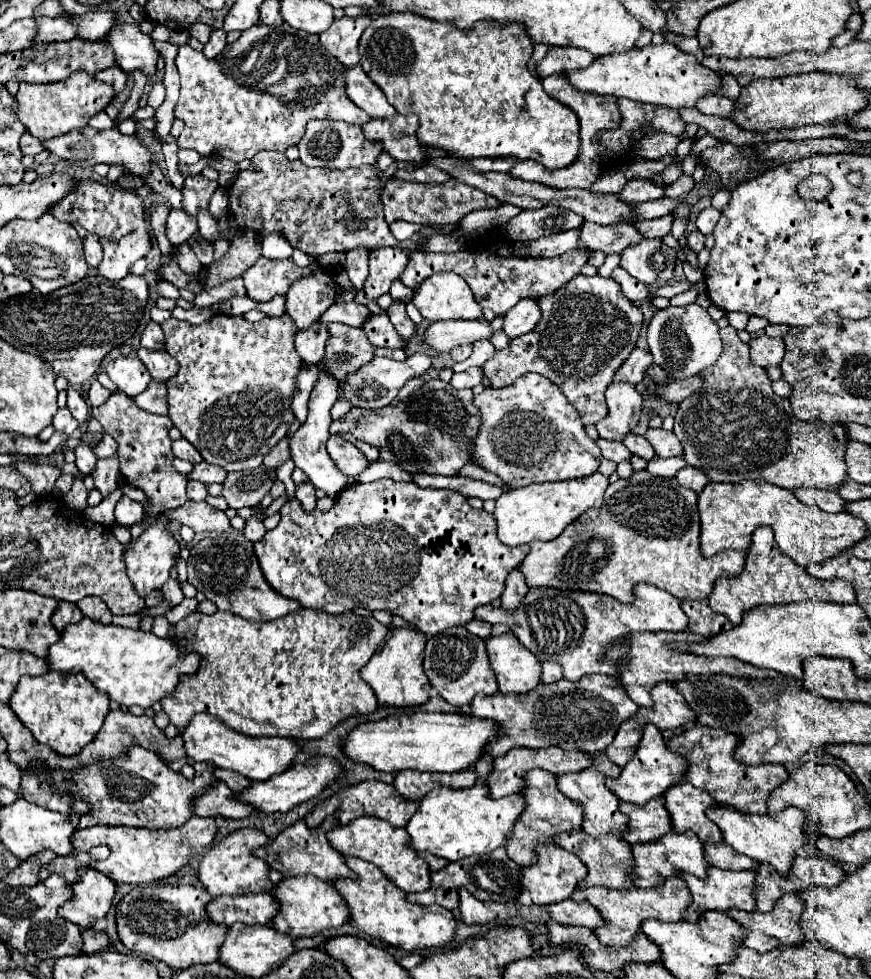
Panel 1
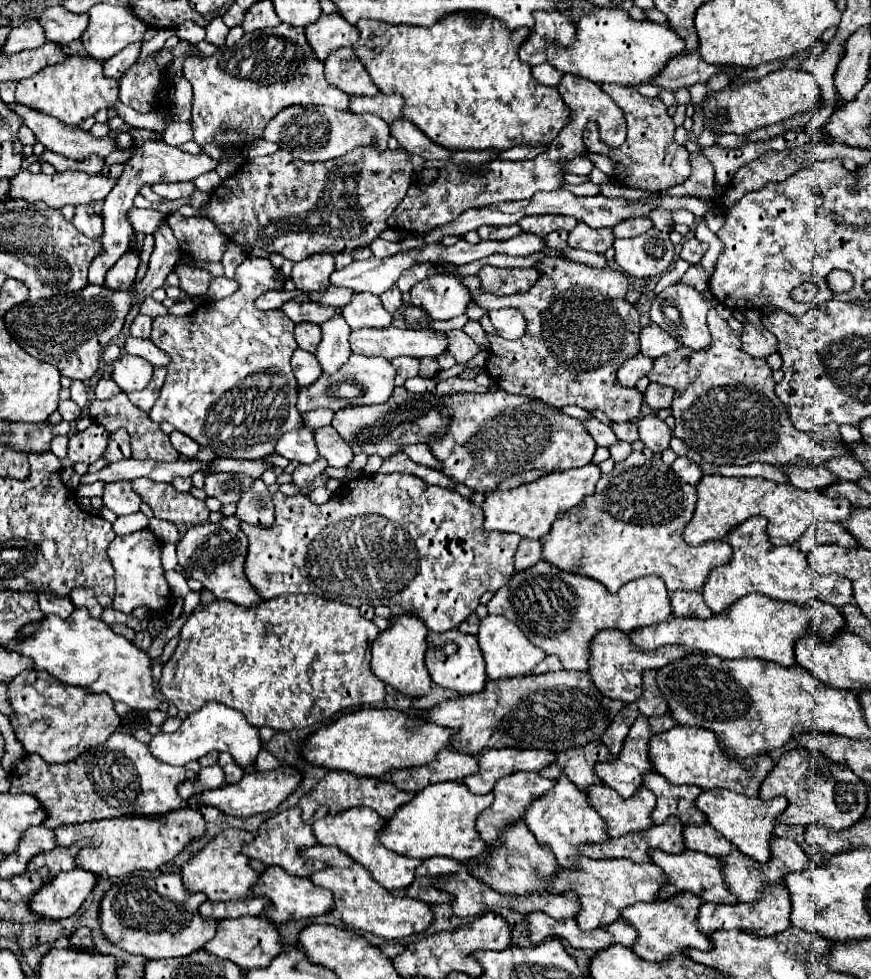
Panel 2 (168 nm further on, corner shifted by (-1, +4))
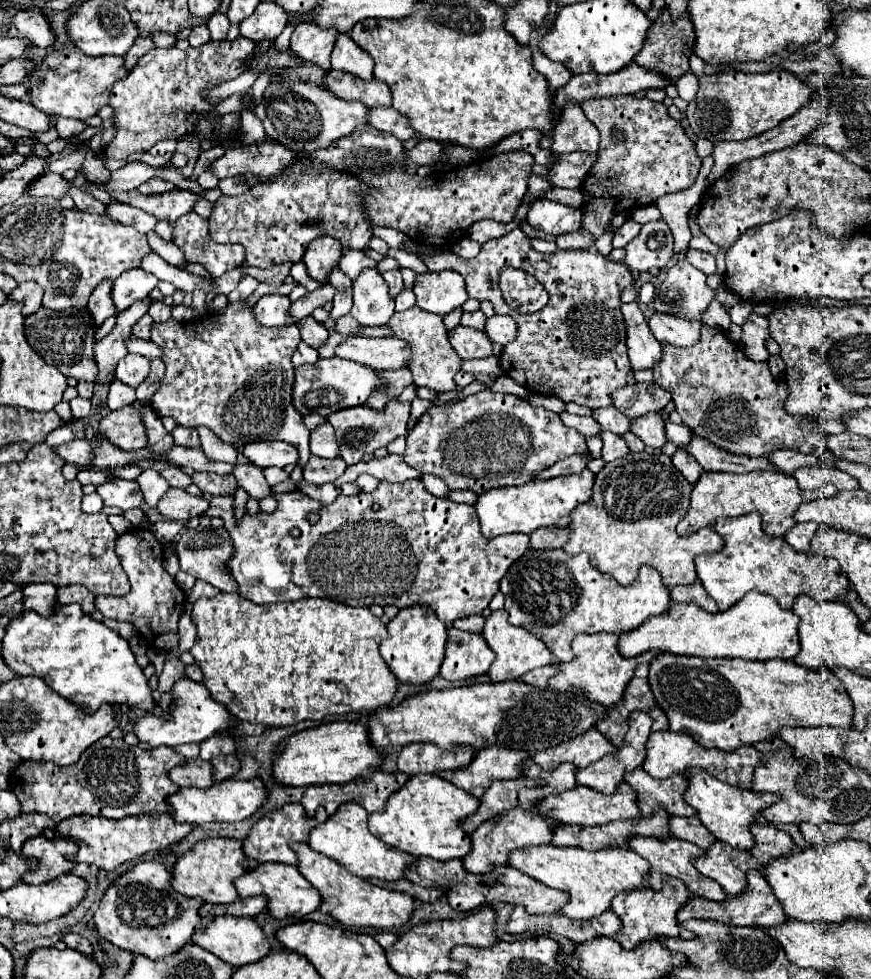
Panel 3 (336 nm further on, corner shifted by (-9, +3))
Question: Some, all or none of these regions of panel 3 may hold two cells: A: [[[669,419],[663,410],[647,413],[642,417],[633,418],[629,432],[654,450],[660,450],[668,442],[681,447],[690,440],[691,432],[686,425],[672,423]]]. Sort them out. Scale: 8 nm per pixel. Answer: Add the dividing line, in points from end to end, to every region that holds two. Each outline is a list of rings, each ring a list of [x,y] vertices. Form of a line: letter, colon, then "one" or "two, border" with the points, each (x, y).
A: two, border (657, 412), (663, 421), (665, 436), (668, 441)

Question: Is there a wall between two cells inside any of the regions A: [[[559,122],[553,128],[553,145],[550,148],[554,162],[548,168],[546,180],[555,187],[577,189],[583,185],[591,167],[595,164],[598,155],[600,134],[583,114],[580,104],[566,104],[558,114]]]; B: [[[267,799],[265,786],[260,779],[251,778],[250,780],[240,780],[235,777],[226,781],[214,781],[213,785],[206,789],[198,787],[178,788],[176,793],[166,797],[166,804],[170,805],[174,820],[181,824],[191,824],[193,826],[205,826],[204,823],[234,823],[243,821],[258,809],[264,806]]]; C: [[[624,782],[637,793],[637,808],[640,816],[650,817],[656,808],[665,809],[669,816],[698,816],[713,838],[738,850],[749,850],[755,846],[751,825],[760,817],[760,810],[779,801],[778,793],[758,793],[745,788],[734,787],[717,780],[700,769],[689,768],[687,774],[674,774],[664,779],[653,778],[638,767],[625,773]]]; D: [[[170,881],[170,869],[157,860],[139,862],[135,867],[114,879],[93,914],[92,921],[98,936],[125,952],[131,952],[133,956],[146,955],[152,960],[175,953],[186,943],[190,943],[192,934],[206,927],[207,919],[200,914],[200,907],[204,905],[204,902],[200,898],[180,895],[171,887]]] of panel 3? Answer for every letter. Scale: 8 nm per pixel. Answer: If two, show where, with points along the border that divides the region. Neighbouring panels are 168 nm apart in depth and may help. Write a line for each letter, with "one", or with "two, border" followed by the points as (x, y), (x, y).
A: two, border (597, 152), (575, 149), (570, 152), (552, 153)
B: one
C: two, border (687, 774), (688, 785), (684, 790), (683, 798), (696, 810), (696, 815)
D: one

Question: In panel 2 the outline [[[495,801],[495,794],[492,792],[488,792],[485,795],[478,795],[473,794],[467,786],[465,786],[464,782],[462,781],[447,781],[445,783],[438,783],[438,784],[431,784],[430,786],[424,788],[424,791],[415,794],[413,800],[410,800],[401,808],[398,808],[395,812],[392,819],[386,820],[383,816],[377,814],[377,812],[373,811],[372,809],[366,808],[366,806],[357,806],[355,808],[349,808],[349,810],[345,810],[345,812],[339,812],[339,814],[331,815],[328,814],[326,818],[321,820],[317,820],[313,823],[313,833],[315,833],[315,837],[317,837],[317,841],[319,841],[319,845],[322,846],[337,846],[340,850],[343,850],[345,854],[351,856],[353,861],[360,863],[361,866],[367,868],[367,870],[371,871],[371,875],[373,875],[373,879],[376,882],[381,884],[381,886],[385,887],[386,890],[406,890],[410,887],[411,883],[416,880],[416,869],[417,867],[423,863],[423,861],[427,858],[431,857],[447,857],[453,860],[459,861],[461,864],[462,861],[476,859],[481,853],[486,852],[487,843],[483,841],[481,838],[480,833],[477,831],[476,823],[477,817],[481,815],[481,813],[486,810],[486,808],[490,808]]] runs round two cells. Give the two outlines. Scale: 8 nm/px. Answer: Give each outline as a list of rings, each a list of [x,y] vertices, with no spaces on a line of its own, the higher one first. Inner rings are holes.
[[[462,781],[431,784],[397,809],[392,819],[387,820],[387,827],[381,831],[379,840],[392,852],[420,860],[447,857],[461,864],[476,859],[488,849],[477,831],[477,817],[490,808],[493,801],[493,791],[485,795],[473,794]]]
[[[357,806],[336,815],[328,814],[326,818],[317,820],[313,823],[313,833],[319,845],[337,846],[345,854],[351,856],[353,861],[370,870],[373,879],[386,890],[405,891],[416,880],[416,869],[424,860],[402,856],[381,844],[379,835],[385,827],[387,827],[386,818],[366,806]]]

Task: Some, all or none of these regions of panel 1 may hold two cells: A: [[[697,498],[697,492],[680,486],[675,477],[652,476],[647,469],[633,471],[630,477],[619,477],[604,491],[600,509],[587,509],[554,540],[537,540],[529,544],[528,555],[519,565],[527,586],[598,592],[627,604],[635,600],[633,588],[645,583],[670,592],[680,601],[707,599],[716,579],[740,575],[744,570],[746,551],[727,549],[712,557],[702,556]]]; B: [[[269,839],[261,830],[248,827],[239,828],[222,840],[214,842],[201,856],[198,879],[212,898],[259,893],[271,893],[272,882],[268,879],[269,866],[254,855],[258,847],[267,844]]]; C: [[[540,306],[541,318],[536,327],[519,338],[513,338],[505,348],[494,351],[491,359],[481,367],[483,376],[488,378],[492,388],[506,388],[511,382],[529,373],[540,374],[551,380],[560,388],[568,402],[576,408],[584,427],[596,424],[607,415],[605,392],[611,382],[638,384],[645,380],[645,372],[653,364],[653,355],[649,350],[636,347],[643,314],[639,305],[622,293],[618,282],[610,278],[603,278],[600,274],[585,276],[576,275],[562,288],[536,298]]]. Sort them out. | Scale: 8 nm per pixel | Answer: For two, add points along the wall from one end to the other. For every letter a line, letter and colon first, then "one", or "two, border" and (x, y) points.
A: one
B: one
C: two, border (637, 347), (615, 371), (611, 379), (612, 381)

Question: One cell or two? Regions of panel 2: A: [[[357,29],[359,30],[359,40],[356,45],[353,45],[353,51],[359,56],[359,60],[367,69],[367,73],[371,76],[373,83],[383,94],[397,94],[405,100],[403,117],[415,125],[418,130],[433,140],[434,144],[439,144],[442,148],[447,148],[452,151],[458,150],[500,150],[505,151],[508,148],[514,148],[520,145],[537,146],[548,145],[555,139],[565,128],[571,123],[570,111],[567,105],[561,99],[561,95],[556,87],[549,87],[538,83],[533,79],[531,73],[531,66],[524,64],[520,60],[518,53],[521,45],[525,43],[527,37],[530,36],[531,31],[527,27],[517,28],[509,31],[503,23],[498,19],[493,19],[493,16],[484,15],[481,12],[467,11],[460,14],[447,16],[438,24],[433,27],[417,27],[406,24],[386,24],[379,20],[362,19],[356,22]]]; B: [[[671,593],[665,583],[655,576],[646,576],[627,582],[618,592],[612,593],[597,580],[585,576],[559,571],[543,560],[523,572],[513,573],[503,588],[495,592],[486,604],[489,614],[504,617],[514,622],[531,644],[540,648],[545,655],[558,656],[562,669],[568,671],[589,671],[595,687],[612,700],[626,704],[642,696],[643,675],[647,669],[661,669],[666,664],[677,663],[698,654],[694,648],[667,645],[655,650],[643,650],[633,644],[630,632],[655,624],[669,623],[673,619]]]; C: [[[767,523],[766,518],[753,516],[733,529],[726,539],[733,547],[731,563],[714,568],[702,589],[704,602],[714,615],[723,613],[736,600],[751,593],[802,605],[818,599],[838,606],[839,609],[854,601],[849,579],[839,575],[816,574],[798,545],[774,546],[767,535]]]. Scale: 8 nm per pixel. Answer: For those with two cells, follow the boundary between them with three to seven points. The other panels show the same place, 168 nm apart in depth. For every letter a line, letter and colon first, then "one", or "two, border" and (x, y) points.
A: one
B: two, border (629, 633), (615, 628), (602, 629), (592, 639), (590, 644), (588, 670)
C: one

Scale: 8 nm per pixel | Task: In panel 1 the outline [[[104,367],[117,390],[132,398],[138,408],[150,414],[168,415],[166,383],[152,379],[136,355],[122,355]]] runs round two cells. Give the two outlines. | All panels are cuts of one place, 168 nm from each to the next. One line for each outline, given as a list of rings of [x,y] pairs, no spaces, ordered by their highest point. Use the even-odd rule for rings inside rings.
[[[122,355],[116,360],[106,362],[104,367],[110,380],[118,387],[117,390],[132,399],[144,392],[152,381],[148,368],[145,368],[136,355]]]
[[[152,379],[144,392],[133,399],[136,406],[145,412],[157,415],[168,415],[166,383]]]

